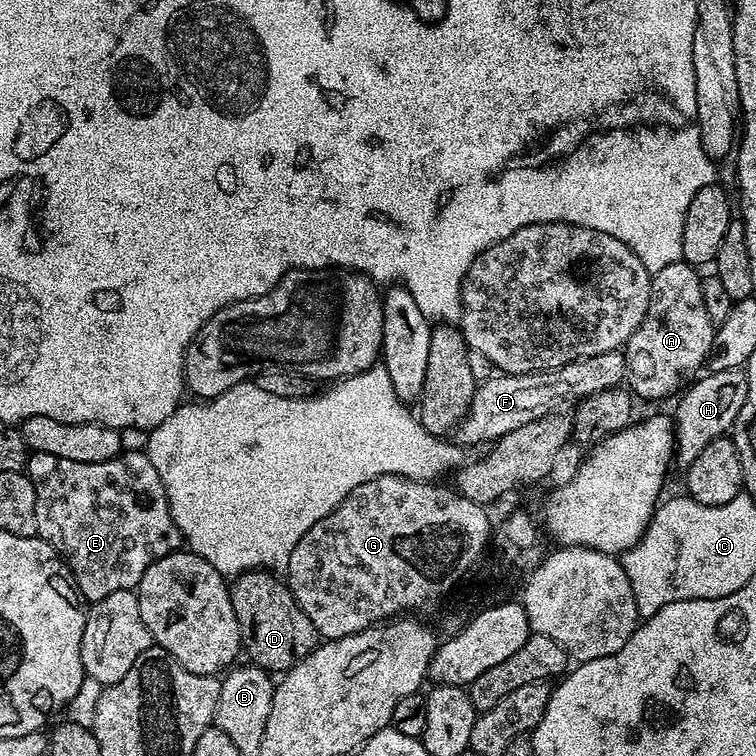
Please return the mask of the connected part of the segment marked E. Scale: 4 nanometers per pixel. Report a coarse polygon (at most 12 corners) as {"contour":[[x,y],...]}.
{"contour":[[143,451],[32,452],[36,535],[85,601],[181,547]]}

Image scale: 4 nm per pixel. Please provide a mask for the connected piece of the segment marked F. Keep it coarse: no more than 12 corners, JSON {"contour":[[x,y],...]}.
{"contour":[[620,350],[550,372],[489,375],[459,423],[459,443],[510,430],[617,387]]}

